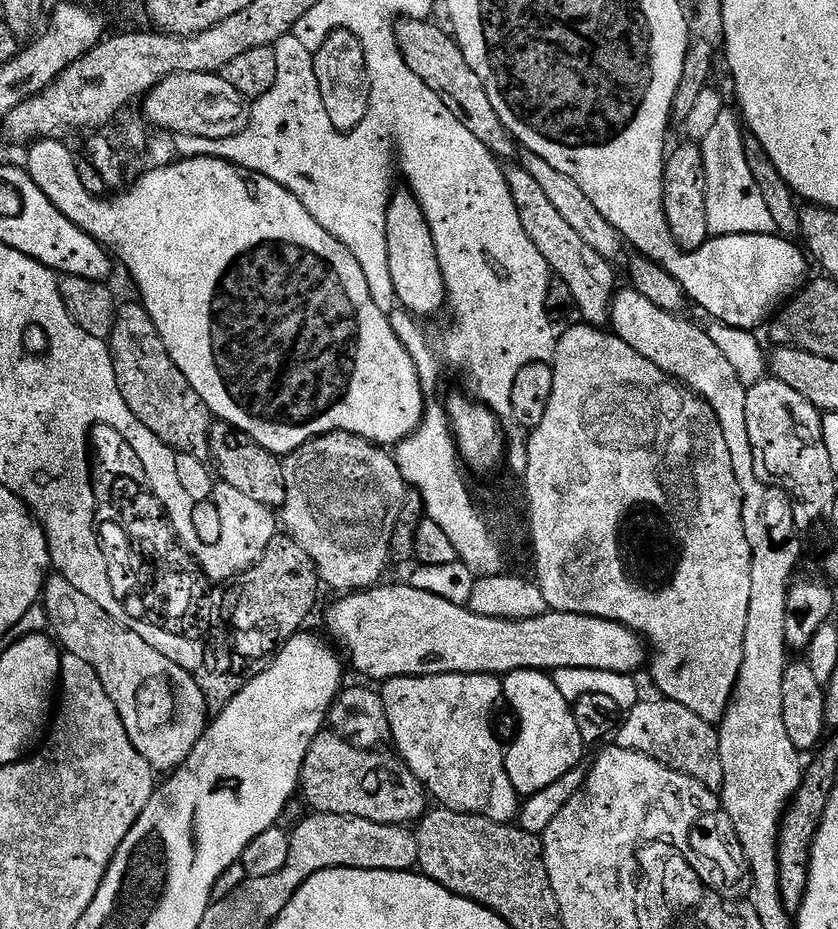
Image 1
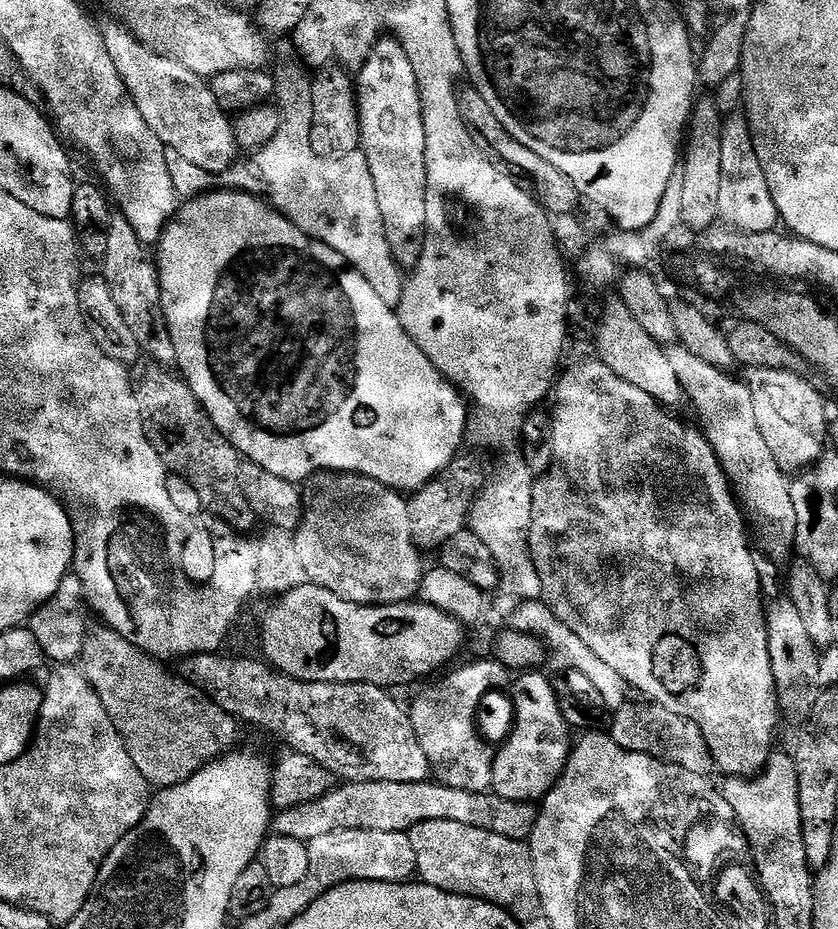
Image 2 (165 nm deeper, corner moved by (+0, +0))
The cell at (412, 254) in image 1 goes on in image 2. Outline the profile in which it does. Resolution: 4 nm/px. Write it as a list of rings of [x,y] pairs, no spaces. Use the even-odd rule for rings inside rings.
[[[395,38],[377,40],[364,63],[359,66],[358,73],[360,80],[358,76],[356,102],[360,112],[359,151],[364,153],[366,166],[370,166],[370,178],[374,178],[374,194],[378,194],[378,214],[382,214],[382,230],[385,242],[390,246],[390,254],[401,269],[411,270],[419,262],[427,230],[426,122],[418,78],[414,78],[414,66],[406,50]]]

